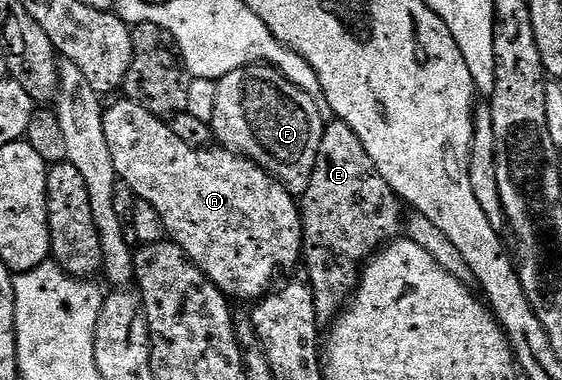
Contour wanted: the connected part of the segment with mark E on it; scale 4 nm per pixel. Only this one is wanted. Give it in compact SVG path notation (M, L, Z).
M329 121L317 150L311 185L300 196L299 206L303 265L309 269L307 282L315 297L317 322L329 325L356 292L363 264L402 234L403 204L374 171L367 149L352 129L340 121Z

